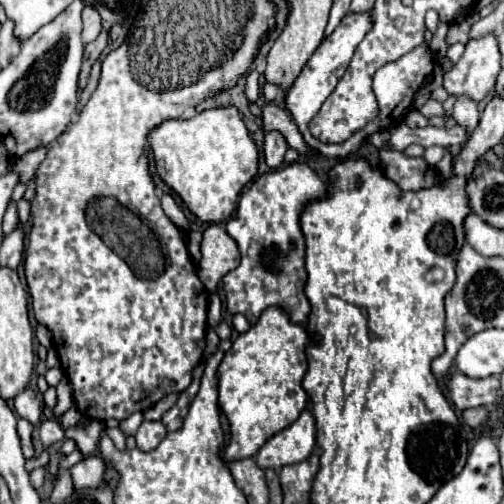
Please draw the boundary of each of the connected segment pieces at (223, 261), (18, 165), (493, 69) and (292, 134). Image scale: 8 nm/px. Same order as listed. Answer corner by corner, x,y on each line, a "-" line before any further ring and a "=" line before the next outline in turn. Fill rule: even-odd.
211,224
203,232
201,254
203,258
197,270
201,274
201,280
205,282
205,288
215,294
223,276
239,266
239,248
221,224
=
49,144
37,148
37,150
31,150
31,152
23,154
23,156
19,156
19,158
13,162
13,170
19,172
19,180
21,180
21,182
29,182
29,180
31,180
31,176
33,176
35,170
37,170
37,166
45,160
47,152
49,152
=
495,34
469,40
461,60
443,76
443,86
451,94
469,94
481,102
493,94
495,78
501,70
501,54
=
267,102
265,108
261,110
261,118
263,118
265,130
281,130
281,134
285,134
285,140
289,142
291,148
299,150
301,154
309,152
309,146
301,138
301,132
297,130
297,126
289,120
289,116
279,106
275,106
273,102

